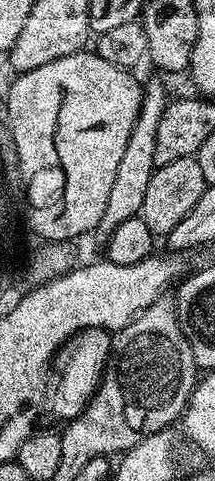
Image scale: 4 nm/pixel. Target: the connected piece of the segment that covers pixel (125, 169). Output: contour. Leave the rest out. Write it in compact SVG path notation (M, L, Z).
M152 81L143 86L138 119L134 123L134 131L130 131L130 143L126 143L126 151L118 163L118 172L114 174L106 211L102 211L98 226L101 238L107 239L118 227L122 227L122 223L126 223L126 219L140 216L140 208L146 199L146 187L158 167L154 163L154 138L158 131L158 122L162 119L162 111L166 111L169 100L170 94L164 90L162 82Z

